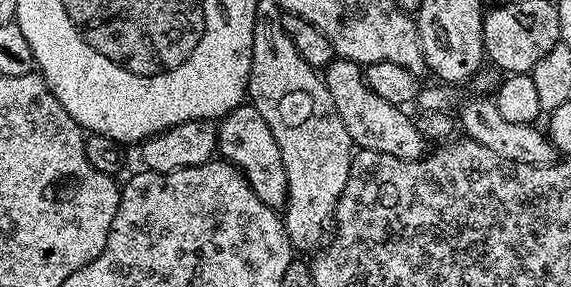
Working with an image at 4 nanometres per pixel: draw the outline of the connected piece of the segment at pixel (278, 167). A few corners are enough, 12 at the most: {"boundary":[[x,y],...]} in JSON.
{"boundary":[[243,103],[217,126],[221,160],[260,203],[285,210],[288,175],[276,135]]}

